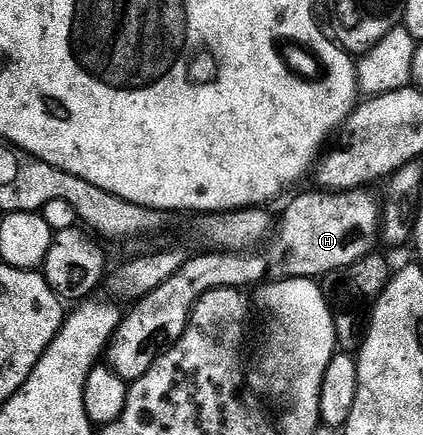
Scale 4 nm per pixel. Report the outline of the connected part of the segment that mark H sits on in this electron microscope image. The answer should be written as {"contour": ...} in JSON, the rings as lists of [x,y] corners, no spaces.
{"contour":[[[312,190],[297,196],[285,208],[277,237],[269,248],[269,260],[261,250],[231,252],[216,250],[194,255],[181,270],[172,274],[157,289],[144,293],[137,306],[127,312],[127,319],[119,332],[125,343],[126,381],[143,378],[157,357],[172,346],[187,330],[197,300],[216,288],[249,290],[270,272],[274,281],[324,278],[328,272],[351,266],[359,258],[374,251],[373,239],[379,236],[379,206],[365,190],[330,192]]]}

